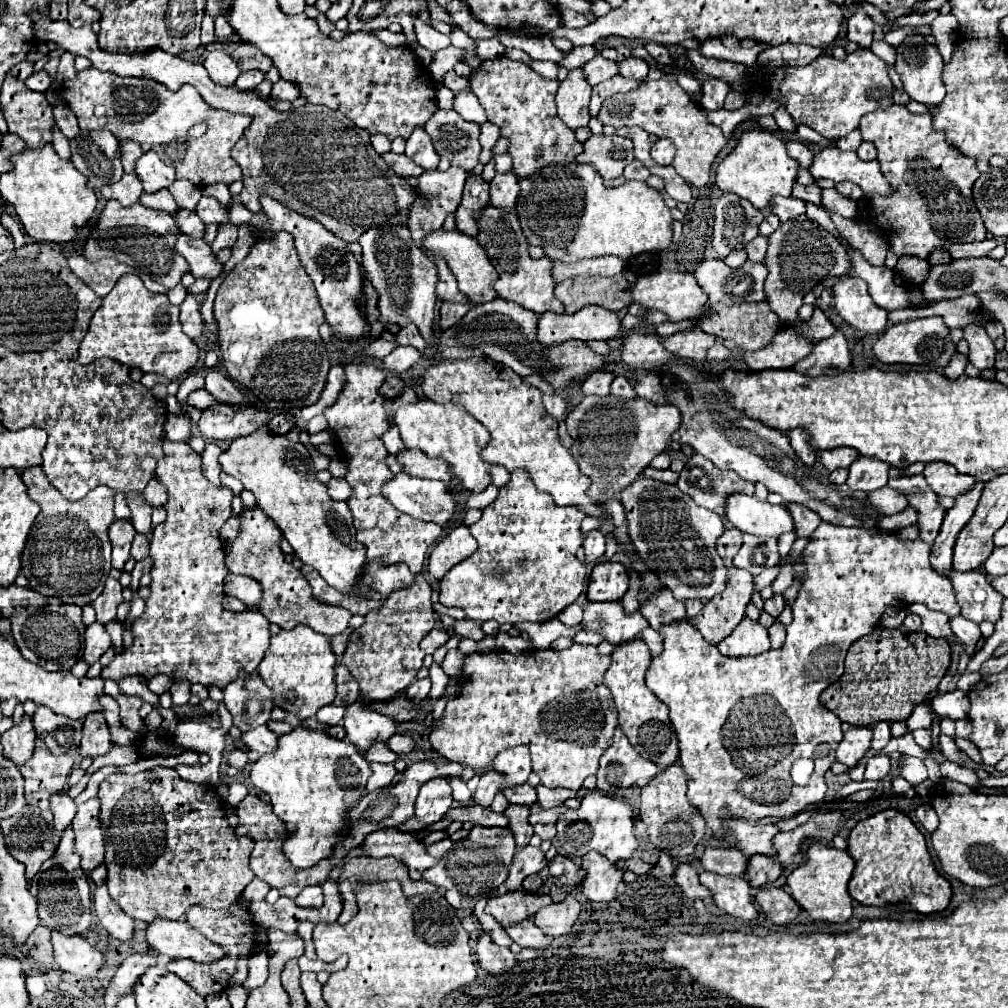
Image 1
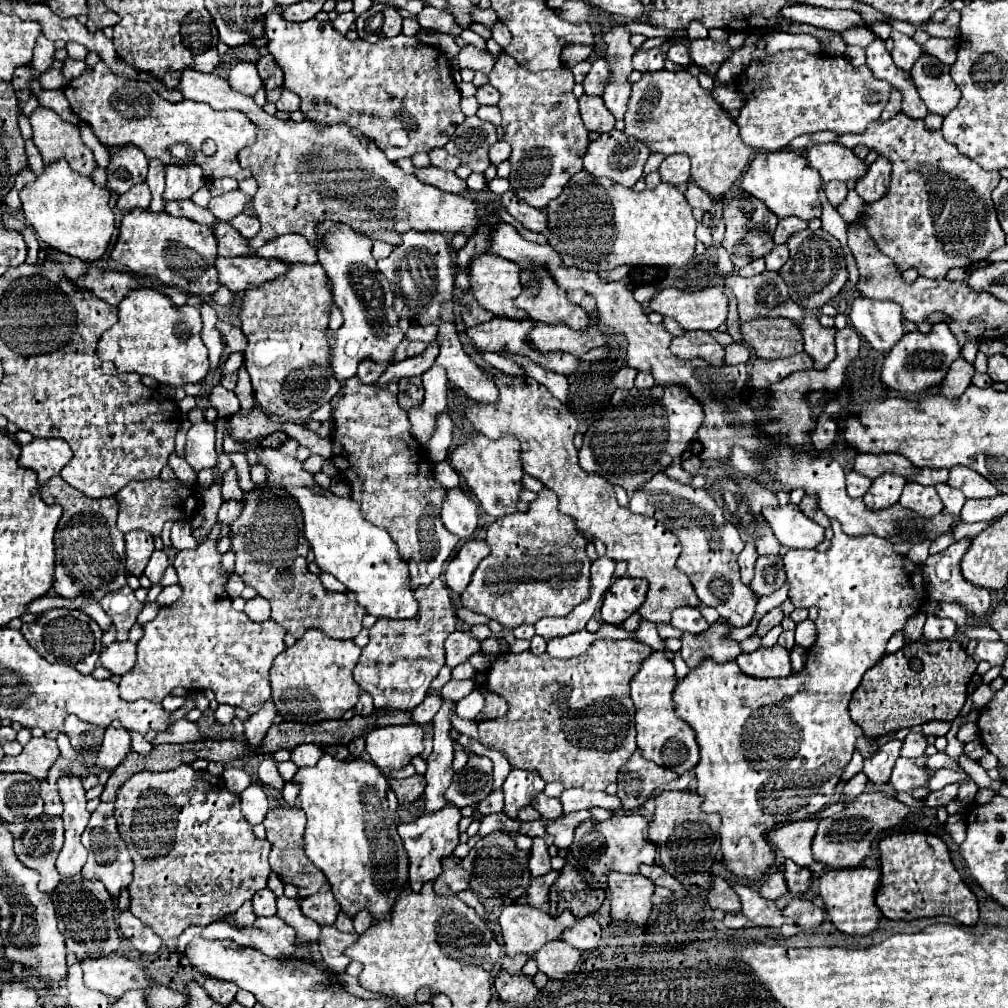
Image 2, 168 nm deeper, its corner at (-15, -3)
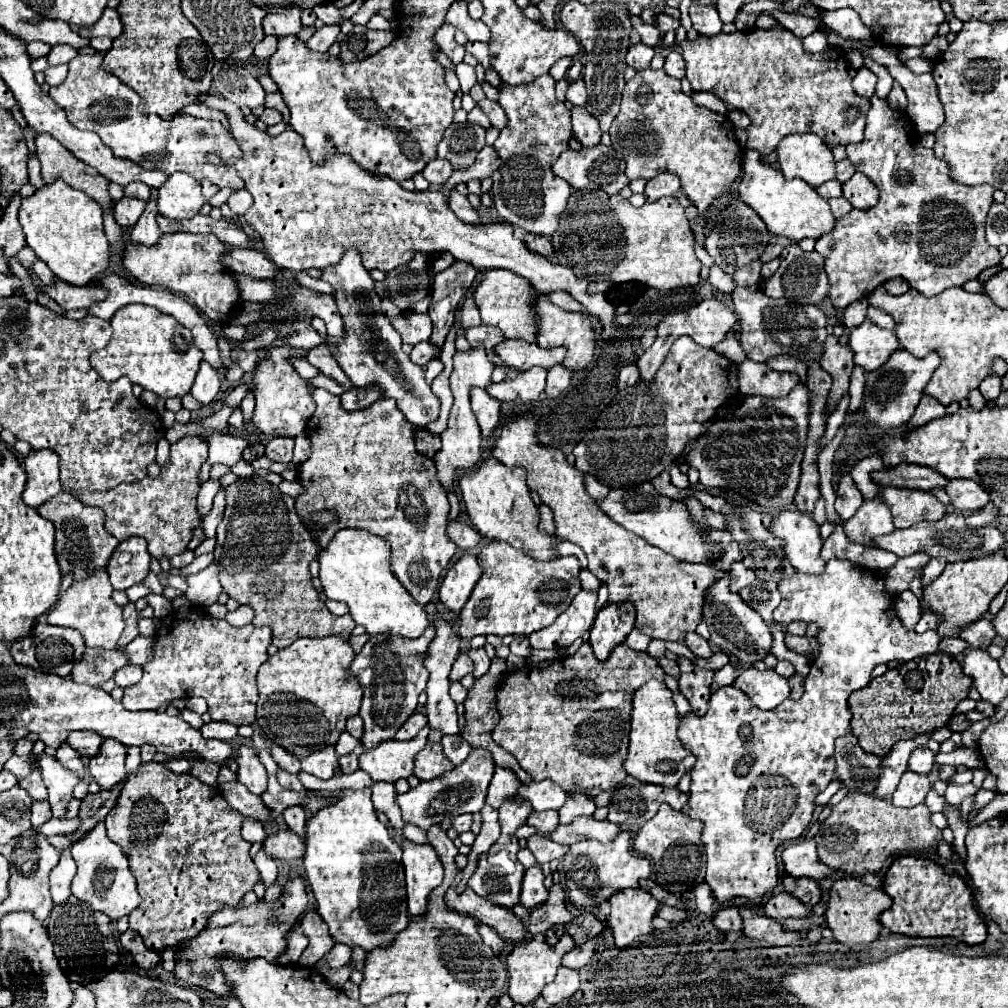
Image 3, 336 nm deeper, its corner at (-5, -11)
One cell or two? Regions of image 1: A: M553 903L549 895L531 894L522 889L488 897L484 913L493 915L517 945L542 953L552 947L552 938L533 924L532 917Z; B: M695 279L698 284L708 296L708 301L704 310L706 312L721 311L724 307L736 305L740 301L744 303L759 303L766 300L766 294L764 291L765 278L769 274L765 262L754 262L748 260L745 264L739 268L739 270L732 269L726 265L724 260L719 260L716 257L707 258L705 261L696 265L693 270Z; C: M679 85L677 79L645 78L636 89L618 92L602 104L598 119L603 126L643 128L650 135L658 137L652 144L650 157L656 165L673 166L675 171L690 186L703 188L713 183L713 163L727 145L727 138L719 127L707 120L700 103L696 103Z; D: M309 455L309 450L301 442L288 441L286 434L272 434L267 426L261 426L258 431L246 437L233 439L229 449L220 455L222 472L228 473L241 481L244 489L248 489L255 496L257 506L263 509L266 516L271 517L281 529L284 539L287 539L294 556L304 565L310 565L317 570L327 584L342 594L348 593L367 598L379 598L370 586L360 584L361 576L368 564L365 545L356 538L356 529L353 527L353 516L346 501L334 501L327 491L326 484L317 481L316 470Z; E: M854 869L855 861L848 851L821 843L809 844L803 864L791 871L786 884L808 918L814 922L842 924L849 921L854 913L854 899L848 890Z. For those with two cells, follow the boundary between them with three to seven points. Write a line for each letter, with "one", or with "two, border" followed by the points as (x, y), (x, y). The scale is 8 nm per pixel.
A: two, border (531, 919), (527, 918), (504, 928)
B: one
C: two, border (658, 138), (666, 137), (674, 145), (675, 155), (670, 162), (671, 165)
D: one
E: one

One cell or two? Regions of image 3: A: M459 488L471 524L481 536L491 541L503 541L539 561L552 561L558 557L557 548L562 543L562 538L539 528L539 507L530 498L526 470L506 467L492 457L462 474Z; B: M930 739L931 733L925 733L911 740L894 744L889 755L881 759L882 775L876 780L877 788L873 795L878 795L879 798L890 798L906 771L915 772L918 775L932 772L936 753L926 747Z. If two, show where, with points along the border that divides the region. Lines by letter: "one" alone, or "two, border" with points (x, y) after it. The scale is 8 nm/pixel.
A: one
B: two, border (925, 747), (918, 747), (909, 756), (909, 770)

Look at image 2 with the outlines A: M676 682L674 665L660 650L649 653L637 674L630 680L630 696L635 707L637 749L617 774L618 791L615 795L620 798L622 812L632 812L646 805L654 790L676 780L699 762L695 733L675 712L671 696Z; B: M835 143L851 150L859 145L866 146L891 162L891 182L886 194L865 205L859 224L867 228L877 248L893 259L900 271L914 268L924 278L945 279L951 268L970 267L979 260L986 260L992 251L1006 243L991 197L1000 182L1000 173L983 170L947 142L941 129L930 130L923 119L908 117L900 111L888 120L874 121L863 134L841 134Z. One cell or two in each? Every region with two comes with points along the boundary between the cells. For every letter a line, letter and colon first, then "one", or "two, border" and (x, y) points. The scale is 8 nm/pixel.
A: two, border (637, 747), (648, 759), (679, 774)
B: one

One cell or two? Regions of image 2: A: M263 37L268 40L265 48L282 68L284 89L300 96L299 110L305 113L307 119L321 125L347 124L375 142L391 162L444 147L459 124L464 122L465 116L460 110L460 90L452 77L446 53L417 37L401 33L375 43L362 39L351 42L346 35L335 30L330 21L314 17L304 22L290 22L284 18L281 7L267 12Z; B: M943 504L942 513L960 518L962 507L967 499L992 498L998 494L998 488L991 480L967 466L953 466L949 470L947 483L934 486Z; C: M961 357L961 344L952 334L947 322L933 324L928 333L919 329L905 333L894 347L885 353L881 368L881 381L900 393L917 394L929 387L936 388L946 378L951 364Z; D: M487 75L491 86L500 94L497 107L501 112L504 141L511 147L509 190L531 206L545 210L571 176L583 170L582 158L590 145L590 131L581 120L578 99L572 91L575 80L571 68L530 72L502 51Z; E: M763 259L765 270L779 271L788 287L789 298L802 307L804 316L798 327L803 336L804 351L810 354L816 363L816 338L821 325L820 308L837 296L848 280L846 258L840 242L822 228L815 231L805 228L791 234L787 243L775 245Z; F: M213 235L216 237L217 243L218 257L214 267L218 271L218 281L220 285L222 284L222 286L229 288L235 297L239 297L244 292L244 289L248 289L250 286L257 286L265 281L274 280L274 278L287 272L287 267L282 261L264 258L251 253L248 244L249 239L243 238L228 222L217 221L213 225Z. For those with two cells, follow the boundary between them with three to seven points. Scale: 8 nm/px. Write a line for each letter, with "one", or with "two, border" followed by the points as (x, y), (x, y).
A: one
B: two, border (947, 484), (956, 487), (966, 499)
C: one
D: one
E: two, border (787, 243), (788, 256), (779, 270)
F: two, border (250, 254), (234, 256), (218, 257)

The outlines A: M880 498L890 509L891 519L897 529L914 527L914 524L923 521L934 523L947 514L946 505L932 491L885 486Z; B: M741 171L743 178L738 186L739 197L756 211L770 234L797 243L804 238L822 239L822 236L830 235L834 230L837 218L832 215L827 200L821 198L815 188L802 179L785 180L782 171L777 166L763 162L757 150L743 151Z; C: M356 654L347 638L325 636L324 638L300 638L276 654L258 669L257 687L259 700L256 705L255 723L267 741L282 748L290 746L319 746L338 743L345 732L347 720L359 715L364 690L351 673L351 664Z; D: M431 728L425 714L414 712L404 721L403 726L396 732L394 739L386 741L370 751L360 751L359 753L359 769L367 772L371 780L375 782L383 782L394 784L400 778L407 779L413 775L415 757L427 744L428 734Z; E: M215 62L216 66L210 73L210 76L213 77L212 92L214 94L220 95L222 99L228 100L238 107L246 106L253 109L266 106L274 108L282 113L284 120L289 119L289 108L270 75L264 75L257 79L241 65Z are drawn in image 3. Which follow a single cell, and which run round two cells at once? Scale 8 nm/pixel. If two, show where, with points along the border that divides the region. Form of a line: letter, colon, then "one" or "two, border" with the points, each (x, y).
A: one
B: one
C: one
D: two, border (427, 725), (412, 739), (394, 739)
E: two, border (258, 79), (259, 84), (265, 91), (265, 105)

